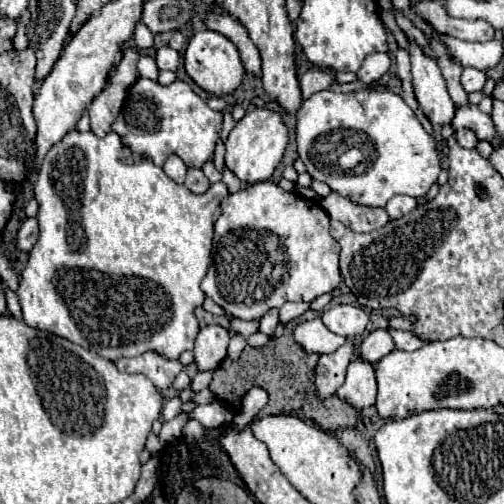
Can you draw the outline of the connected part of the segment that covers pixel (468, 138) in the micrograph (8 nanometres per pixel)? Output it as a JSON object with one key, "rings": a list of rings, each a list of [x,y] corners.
{"rings":[[[458,129],[454,135],[456,135],[458,143],[460,143],[462,147],[466,147],[466,149],[474,149],[474,147],[476,147],[476,143],[478,143],[476,135],[474,135],[470,129]]]}

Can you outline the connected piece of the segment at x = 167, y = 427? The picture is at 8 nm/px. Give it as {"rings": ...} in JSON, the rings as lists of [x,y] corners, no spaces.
{"rings":[[[184,403],[184,405],[182,405],[182,413],[180,413],[176,419],[172,419],[172,421],[168,421],[168,423],[162,425],[162,431],[160,431],[160,435],[158,435],[158,439],[160,439],[162,445],[172,443],[172,441],[176,441],[176,439],[182,437],[182,427],[184,427],[186,421],[188,421],[188,415],[186,415],[186,413],[188,413],[190,409],[194,409],[194,407],[196,407],[194,403]]]}

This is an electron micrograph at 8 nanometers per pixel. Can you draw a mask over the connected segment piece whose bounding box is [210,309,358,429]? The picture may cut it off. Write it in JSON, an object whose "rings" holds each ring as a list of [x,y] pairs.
{"rings":[[[309,310],[302,315],[302,319],[296,319],[290,325],[286,325],[284,335],[272,337],[264,347],[260,347],[260,349],[246,347],[238,361],[228,361],[228,359],[222,361],[222,365],[214,371],[214,379],[210,383],[210,391],[216,395],[216,399],[228,401],[232,405],[232,409],[238,411],[242,397],[252,387],[262,387],[264,391],[268,391],[270,401],[256,415],[256,419],[262,419],[262,415],[296,415],[304,421],[318,423],[318,427],[322,427],[322,429],[352,429],[352,427],[356,427],[358,411],[350,403],[342,401],[336,395],[332,395],[324,401],[316,395],[316,391],[314,391],[314,369],[318,363],[318,355],[306,353],[292,339],[292,327],[296,323],[306,321],[306,319],[314,319],[316,315],[323,313],[322,311]]]}

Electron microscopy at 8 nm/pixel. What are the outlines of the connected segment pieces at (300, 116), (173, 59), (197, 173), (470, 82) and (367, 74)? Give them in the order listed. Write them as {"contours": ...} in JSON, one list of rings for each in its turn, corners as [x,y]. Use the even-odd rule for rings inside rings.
{"contours":[[[[318,91],[302,101],[296,119],[298,155],[308,173],[352,203],[384,207],[394,195],[424,197],[438,179],[440,157],[434,137],[392,91]],[[344,141],[346,171],[338,163]]],[[[160,47],[155,54],[156,65],[160,70],[176,71],[178,67],[178,51],[170,47]]],[[[190,167],[190,169],[188,169],[184,185],[186,185],[192,193],[204,193],[204,191],[210,187],[204,171],[202,171],[202,169],[196,169],[196,167]]],[[[466,67],[466,69],[462,71],[462,85],[464,85],[464,89],[466,89],[468,93],[472,93],[472,91],[482,91],[484,83],[486,83],[486,75],[484,75],[482,71],[472,69],[472,67]]],[[[374,53],[374,55],[368,55],[358,71],[358,79],[362,83],[374,83],[378,81],[390,67],[390,61],[388,61],[388,55],[386,53]]]]}

